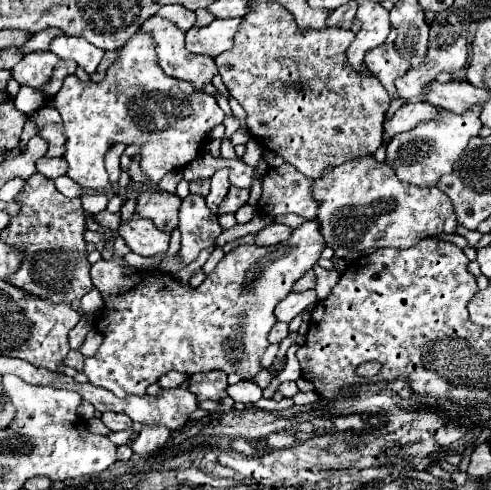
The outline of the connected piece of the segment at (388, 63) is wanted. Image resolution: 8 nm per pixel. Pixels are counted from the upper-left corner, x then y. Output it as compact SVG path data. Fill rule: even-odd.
M382 44L376 46L372 50L366 52L364 58L368 70L384 84L384 88L392 94L392 98L396 98L394 94L394 78L400 78L400 74L406 74L406 70L410 68L410 62L404 60L394 44Z

